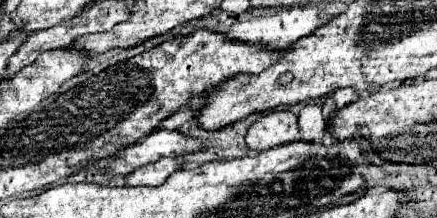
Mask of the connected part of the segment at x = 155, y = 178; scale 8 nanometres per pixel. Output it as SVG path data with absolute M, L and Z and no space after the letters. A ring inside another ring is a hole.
M158 160L126 176L126 186L158 186L170 176L170 160Z

